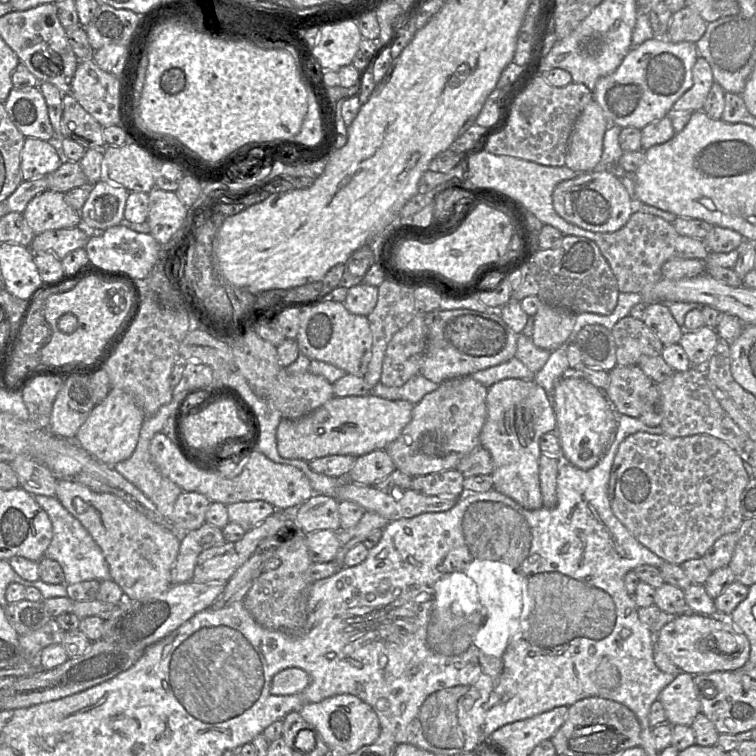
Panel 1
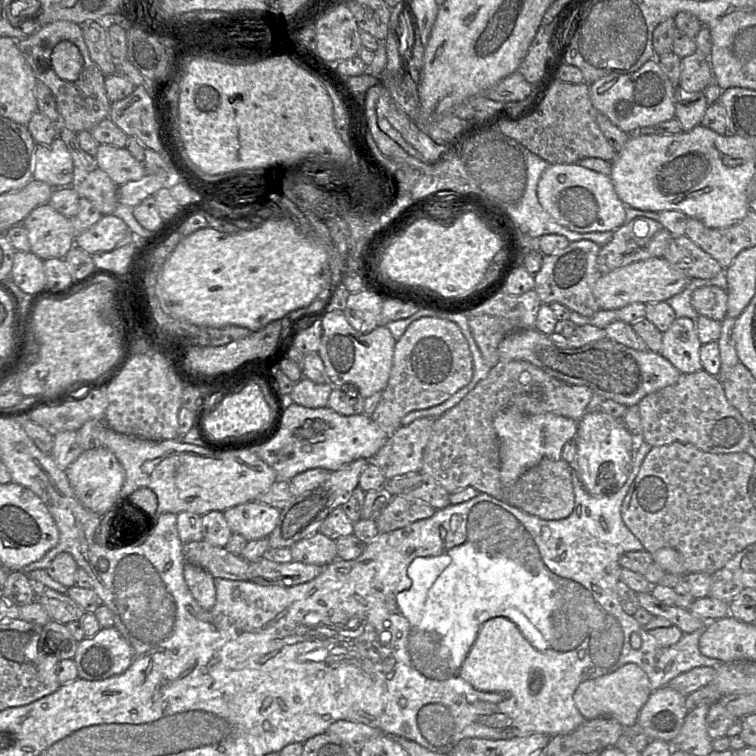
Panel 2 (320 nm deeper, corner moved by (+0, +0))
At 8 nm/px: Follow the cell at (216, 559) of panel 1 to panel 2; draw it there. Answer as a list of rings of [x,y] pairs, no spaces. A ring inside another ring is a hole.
[[[358,459],[345,467],[330,472],[329,477],[317,488],[307,491],[280,511],[278,522],[268,536],[269,549],[291,547],[296,542],[319,532],[323,520],[337,507],[341,507],[352,491],[358,487],[360,474],[367,467],[369,460]]]

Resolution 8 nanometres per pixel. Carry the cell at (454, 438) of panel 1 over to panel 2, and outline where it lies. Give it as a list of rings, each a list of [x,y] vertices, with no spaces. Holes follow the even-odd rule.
[[[419,418],[389,435],[373,461],[386,479],[422,471],[423,453],[436,418]]]

